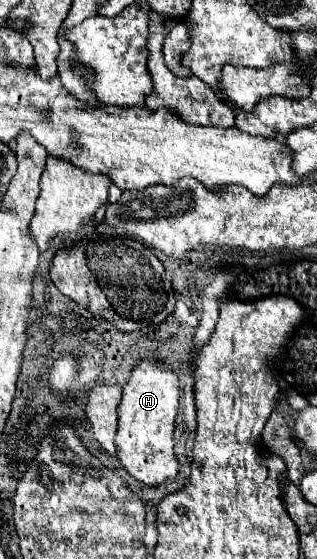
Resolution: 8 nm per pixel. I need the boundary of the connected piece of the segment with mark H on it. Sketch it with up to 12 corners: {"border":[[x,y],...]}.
{"border":[[138,359],[118,417],[122,467],[156,487],[178,473],[178,375]]}

